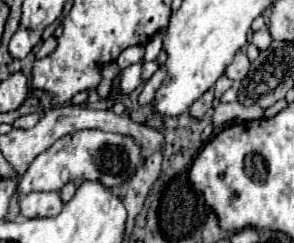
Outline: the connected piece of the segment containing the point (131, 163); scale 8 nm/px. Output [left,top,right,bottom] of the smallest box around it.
[20,130,142,192]

